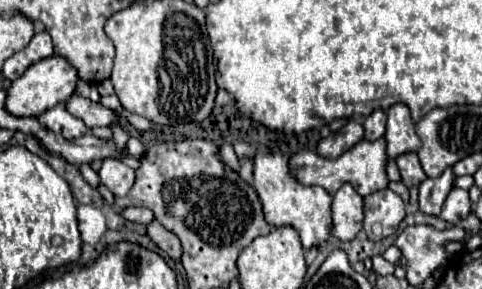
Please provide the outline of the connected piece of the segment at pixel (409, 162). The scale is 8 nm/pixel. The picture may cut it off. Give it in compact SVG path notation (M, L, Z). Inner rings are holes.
M409 152L409 154L399 156L399 158L397 158L397 166L399 166L399 172L401 172L401 182L403 182L407 188L419 186L419 184L427 178L415 152Z

